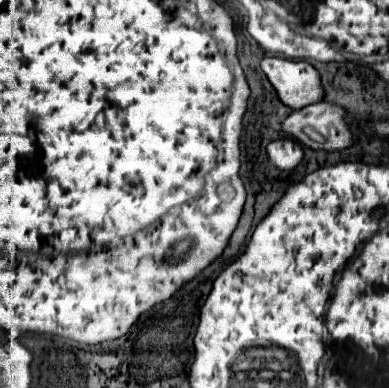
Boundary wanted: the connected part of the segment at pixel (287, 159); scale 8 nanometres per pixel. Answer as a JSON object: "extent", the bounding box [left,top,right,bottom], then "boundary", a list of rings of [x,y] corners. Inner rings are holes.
{"extent":[266,138,304,170],"boundary":[[[280,138],[280,140],[270,142],[266,152],[268,152],[268,160],[278,170],[292,170],[292,168],[296,168],[298,162],[304,156],[302,146],[296,140],[290,140],[290,138]]]}

